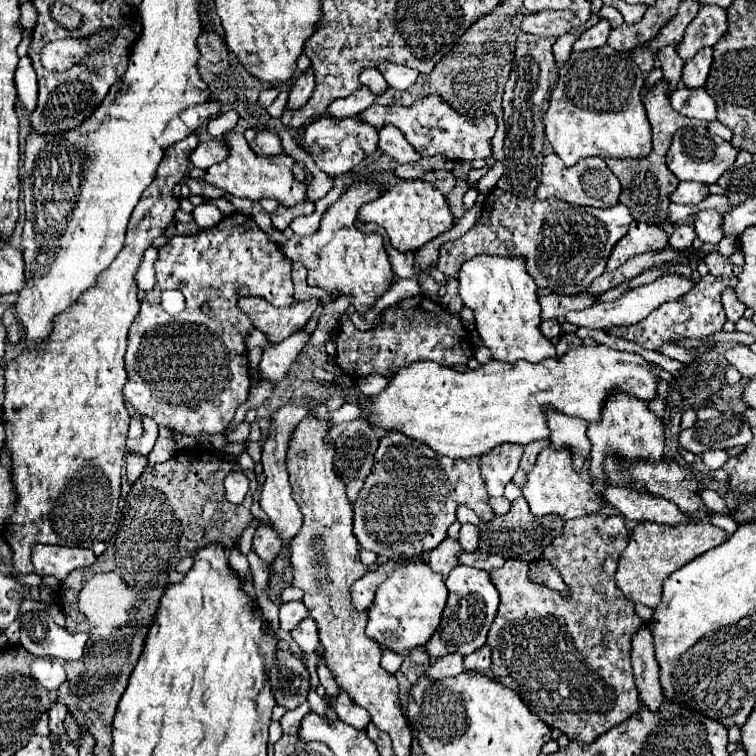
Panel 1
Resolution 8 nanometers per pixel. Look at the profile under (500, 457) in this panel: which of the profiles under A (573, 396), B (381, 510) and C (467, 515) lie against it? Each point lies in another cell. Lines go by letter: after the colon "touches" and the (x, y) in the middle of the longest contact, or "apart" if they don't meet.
A: touches (502, 444)
B: touches (483, 478)
C: apart

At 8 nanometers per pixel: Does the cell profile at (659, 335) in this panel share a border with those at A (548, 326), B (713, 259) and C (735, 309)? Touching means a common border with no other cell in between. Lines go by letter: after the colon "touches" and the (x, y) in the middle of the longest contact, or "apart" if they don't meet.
A: apart
B: touches (721, 275)
C: touches (722, 303)

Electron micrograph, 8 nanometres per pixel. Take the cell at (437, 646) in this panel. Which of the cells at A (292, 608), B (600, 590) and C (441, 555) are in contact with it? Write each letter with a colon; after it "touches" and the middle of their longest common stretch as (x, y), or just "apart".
A: apart
B: touches (497, 606)
C: touches (450, 570)

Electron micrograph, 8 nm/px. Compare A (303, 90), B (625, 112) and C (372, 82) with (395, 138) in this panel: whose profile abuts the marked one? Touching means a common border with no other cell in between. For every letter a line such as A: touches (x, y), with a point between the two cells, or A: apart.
A: apart
B: apart
C: apart

